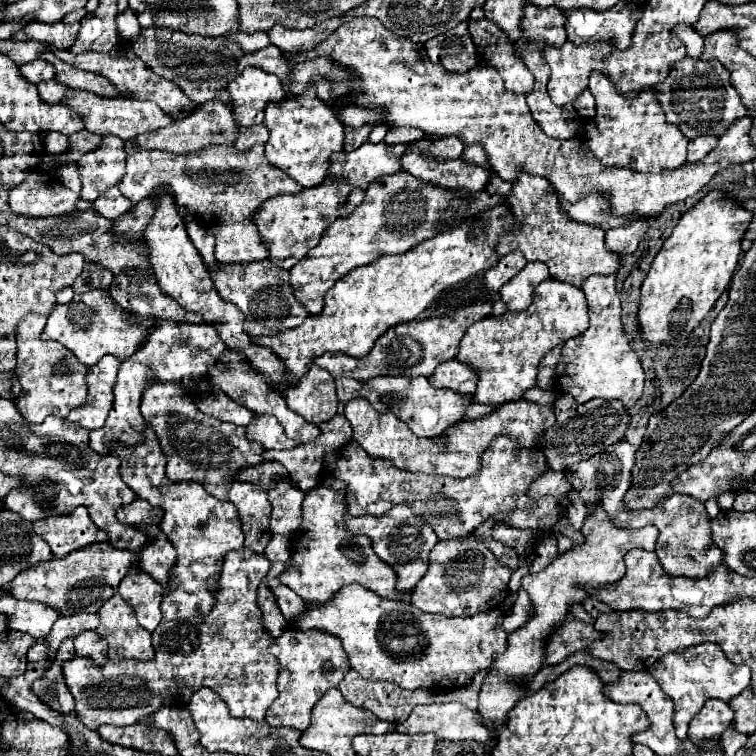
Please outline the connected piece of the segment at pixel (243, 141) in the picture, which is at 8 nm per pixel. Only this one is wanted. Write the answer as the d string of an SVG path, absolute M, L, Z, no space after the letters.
M254 125L254 127L242 129L242 131L240 131L240 135L238 135L238 143L236 143L234 147L236 147L236 149L240 149L240 151L244 151L244 149L248 149L248 147L256 145L256 143L266 143L268 135L270 135L270 133L266 131L266 127L264 127L264 125Z

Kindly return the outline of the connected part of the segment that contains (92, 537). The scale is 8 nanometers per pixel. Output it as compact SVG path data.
M78 507L72 515L52 515L50 519L38 521L34 523L34 531L52 547L54 557L66 557L84 545L108 541L106 531L94 525L86 507Z

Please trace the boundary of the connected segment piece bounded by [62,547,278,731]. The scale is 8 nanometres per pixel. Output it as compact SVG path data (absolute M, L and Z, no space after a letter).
M248 547L228 551L224 555L220 591L216 593L214 609L208 615L200 615L194 619L172 619L172 621L162 619L158 629L152 631L152 641L156 651L154 661L126 659L118 663L106 661L104 665L94 665L90 659L78 655L66 661L62 665L62 673L66 679L66 687L74 695L78 719L92 731L98 731L100 725L128 727L138 723L140 717L148 717L162 707L186 707L194 691L198 691L200 687L210 687L230 707L230 715L262 721L268 707L278 697L278 689L276 689L278 661L266 653L274 639L270 639L270 635L262 631L262 623L258 619L258 605L254 603L256 589L269 569L270 561L264 555L250 551Z

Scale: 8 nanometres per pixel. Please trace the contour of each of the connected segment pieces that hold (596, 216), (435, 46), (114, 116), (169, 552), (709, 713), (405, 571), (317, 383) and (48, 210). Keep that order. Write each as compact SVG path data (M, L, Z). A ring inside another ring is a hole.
M590 193L584 195L580 201L576 203L568 203L560 197L560 203L564 207L564 211L568 213L568 217L572 221L578 223L586 223L592 227L600 227L604 231L612 229L612 227L622 227L622 225L630 225L638 219L648 219L648 215L640 215L640 213L630 213L630 215L612 215L610 211L610 201L606 199L606 195L602 193Z
M460 23L456 31L430 39L426 53L432 63L440 63L448 73L466 73L478 65L478 51L472 43L468 23Z
M68 89L60 103L68 105L72 111L76 111L84 119L84 127L88 131L94 131L98 135L110 133L110 135L120 137L122 141L134 139L146 131L154 131L158 127L166 127L166 123L172 123L172 119L166 119L166 115L162 115L162 111L158 111L158 107L154 107L154 103L140 101L140 99L124 99L124 97L110 97L108 99L108 97L98 97L92 93L82 95L82 91Z
M140 527L148 535L154 535L154 543L146 545L140 551L140 569L146 571L154 581L158 581L162 587L168 585L170 579L170 567L176 563L176 551L172 543L162 535L160 527Z
M710 699L700 709L700 713L690 721L688 739L692 743L718 739L732 725L732 719L734 719L734 713L730 711L730 705L726 701Z
M402 505L392 507L382 519L350 517L346 513L346 523L354 531L354 535L362 533L370 537L376 555L396 571L398 575L396 591L410 593L416 587L416 583L424 577L428 569L428 553L438 543L438 537L434 535L434 529L426 527L426 523L418 523L418 519L414 519L414 511L410 511L410 507L402 507Z
M314 365L296 387L284 389L282 395L294 413L314 425L330 421L338 409L334 377L318 365Z
M32 171L10 191L10 209L26 217L62 215L74 211L78 195L62 185L56 175Z

